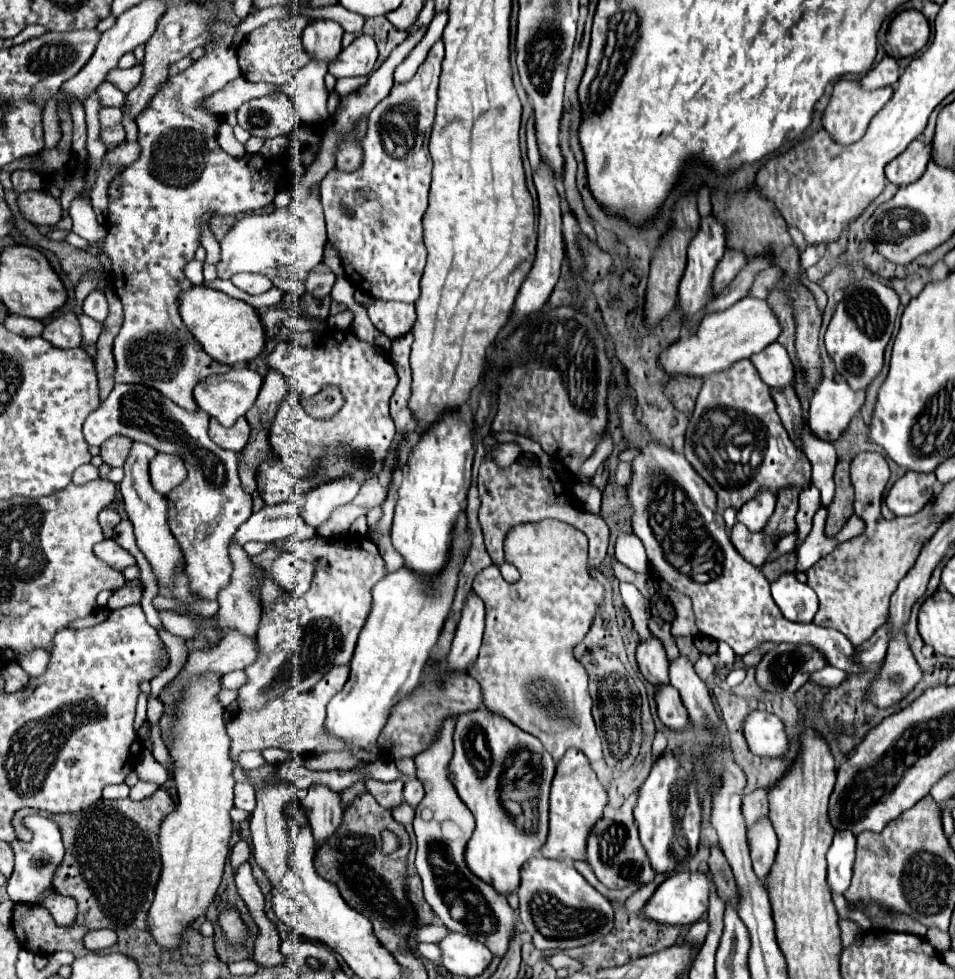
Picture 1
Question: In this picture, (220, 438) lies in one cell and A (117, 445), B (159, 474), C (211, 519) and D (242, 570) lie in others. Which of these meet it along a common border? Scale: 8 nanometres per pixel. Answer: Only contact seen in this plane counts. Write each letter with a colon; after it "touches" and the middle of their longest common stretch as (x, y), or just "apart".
A: apart
B: apart
C: touches (215, 442)
D: apart

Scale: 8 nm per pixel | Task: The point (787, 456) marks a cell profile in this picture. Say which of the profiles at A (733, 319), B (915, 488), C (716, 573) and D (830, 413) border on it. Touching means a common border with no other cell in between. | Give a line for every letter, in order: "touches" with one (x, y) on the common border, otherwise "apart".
A: touches (727, 368)
B: apart
C: touches (703, 479)
D: apart

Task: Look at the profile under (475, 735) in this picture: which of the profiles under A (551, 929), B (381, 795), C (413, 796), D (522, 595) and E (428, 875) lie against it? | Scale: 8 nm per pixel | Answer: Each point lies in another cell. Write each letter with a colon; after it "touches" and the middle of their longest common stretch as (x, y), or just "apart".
A: touches (522, 870)
B: apart
C: apart
D: touches (523, 731)
E: touches (472, 816)

